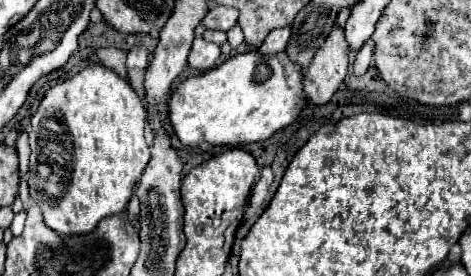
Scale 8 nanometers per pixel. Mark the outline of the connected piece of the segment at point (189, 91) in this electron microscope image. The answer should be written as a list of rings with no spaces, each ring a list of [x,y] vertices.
[[[253,50],[181,82],[169,100],[169,120],[185,146],[197,148],[205,140],[239,146],[271,138],[289,126],[305,104],[309,100],[303,92],[303,70],[287,60],[287,52],[263,56],[259,50]]]

